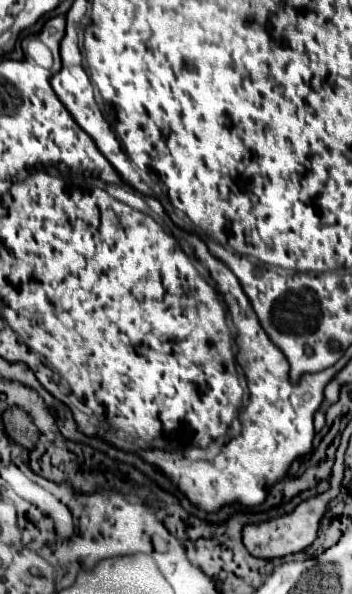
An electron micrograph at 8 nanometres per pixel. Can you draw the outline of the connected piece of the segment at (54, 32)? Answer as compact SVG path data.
M53 17L45 23L43 31L37 35L53 53L55 65L53 67L61 67L61 59L59 59L59 41L65 35L65 17Z

